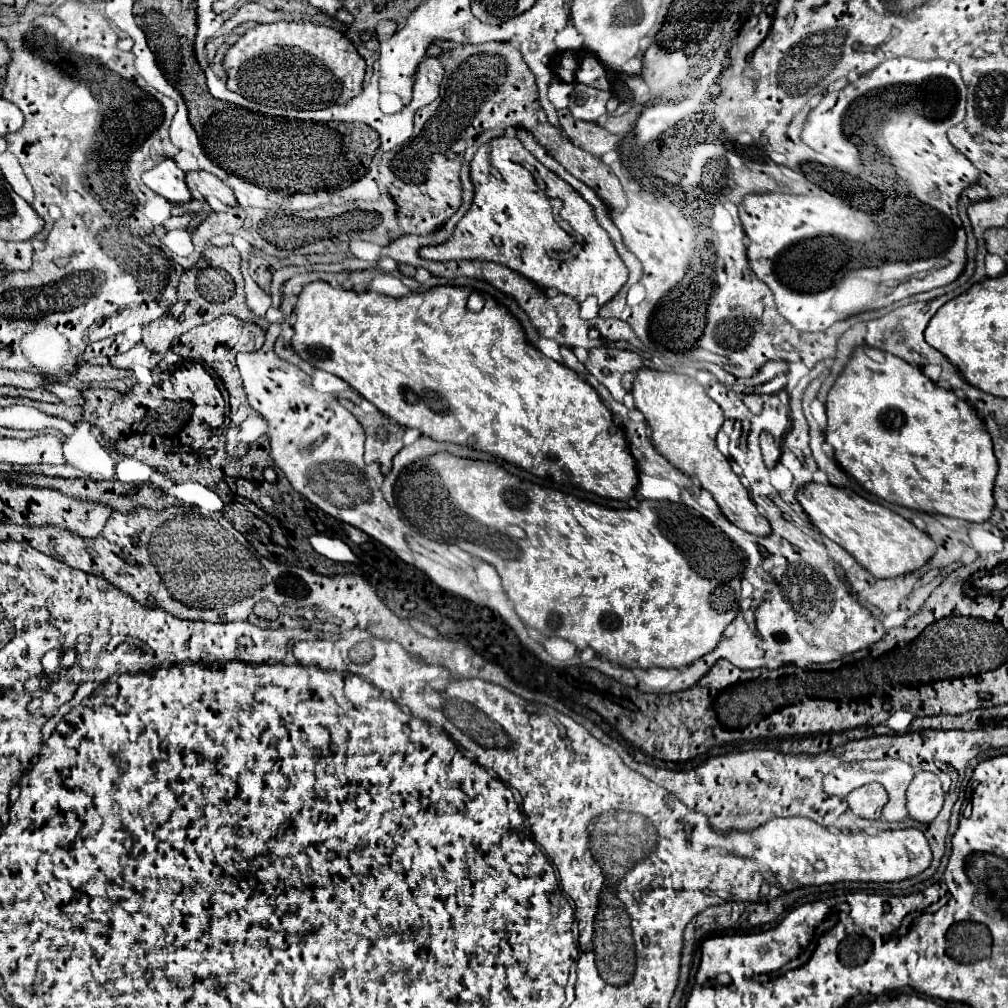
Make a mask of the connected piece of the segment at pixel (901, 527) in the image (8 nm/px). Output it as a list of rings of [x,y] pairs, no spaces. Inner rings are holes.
[[[806,484],[798,490],[798,502],[812,518],[812,524],[830,540],[848,550],[874,578],[896,578],[922,568],[936,552],[932,538],[918,530],[910,520],[870,502],[850,490],[832,484]]]

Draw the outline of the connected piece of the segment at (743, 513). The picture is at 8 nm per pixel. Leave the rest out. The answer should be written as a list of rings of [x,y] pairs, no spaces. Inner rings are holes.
[[[642,368],[636,372],[636,380],[632,382],[632,396],[636,408],[644,414],[652,430],[654,448],[666,460],[670,460],[674,468],[692,478],[698,478],[702,488],[712,494],[722,514],[734,526],[756,536],[768,536],[772,532],[770,522],[758,512],[748,490],[732,472],[730,460],[726,460],[722,452],[716,448],[716,432],[722,426],[724,414],[720,406],[706,394],[706,390],[694,380],[688,382],[682,374]]]

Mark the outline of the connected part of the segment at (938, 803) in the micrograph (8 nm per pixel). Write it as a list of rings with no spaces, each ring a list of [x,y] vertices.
[[[914,778],[906,790],[908,816],[918,822],[932,822],[944,804],[944,794],[934,788],[914,788]]]

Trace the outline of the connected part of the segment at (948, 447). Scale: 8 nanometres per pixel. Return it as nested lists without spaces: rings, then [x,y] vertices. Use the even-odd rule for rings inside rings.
[[[856,348],[852,360],[846,364],[844,372],[840,374],[840,378],[836,380],[836,384],[832,386],[832,390],[828,392],[828,400],[826,400],[826,416],[828,416],[828,426],[826,426],[826,442],[834,448],[834,460],[840,464],[840,468],[850,474],[858,484],[862,484],[868,492],[877,496],[886,502],[894,502],[918,512],[926,512],[926,514],[944,514],[944,516],[952,516],[958,520],[966,520],[966,522],[986,522],[992,514],[994,508],[994,496],[992,496],[992,484],[996,478],[996,456],[994,456],[994,448],[992,448],[992,438],[984,428],[984,422],[976,416],[976,410],[972,406],[968,406],[964,400],[960,400],[952,390],[940,390],[930,378],[926,378],[920,368],[910,366],[904,360],[898,360],[898,356],[886,354],[884,362],[874,362],[872,358],[866,356],[866,352],[862,348]]]

